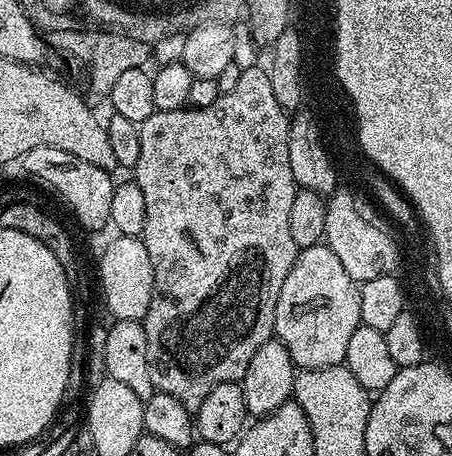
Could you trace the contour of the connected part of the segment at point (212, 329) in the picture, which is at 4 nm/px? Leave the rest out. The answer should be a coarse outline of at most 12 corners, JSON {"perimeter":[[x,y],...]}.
{"perimeter":[[267,71],[138,125],[157,392],[274,336],[298,251]]}

